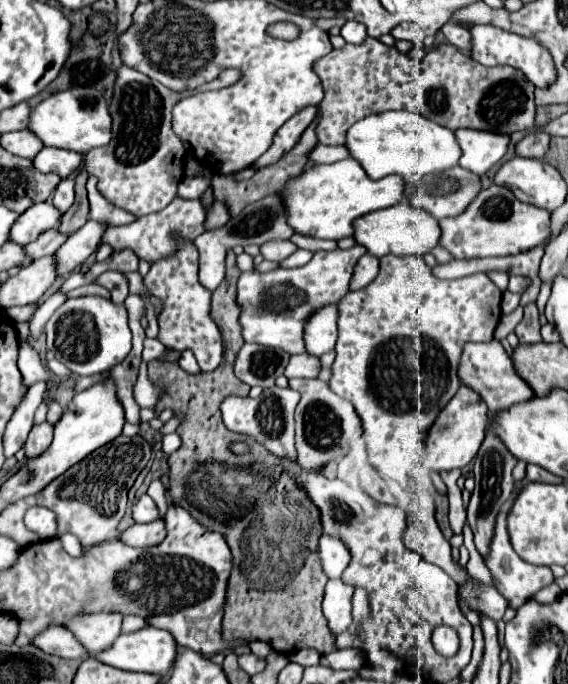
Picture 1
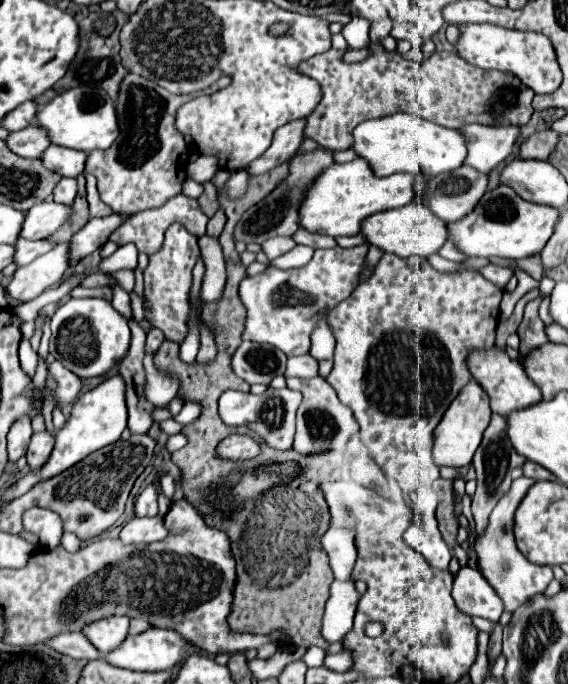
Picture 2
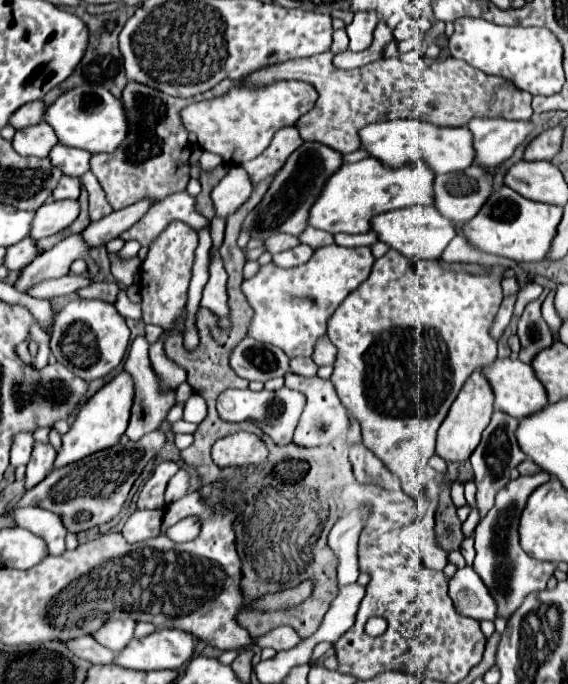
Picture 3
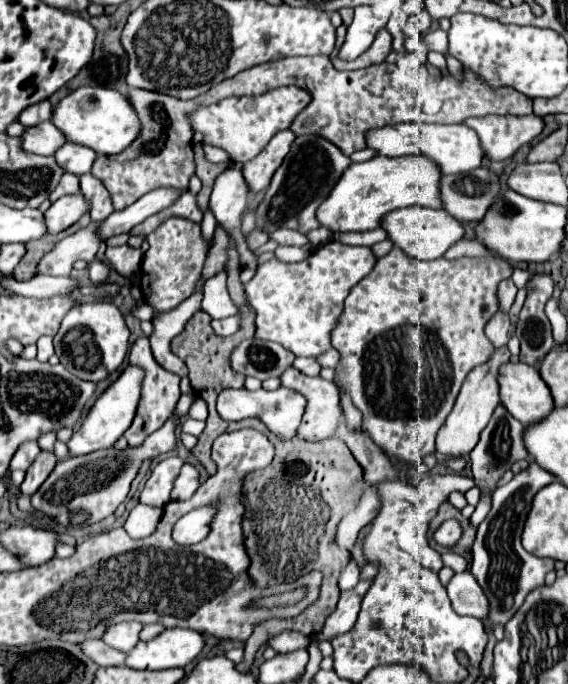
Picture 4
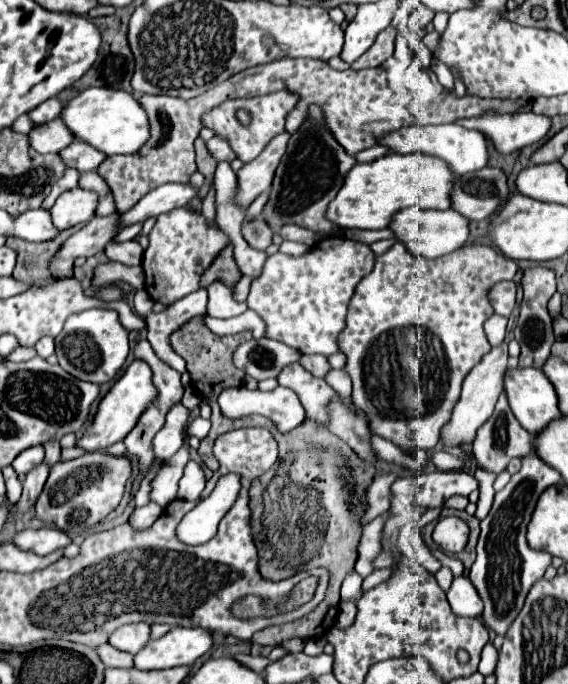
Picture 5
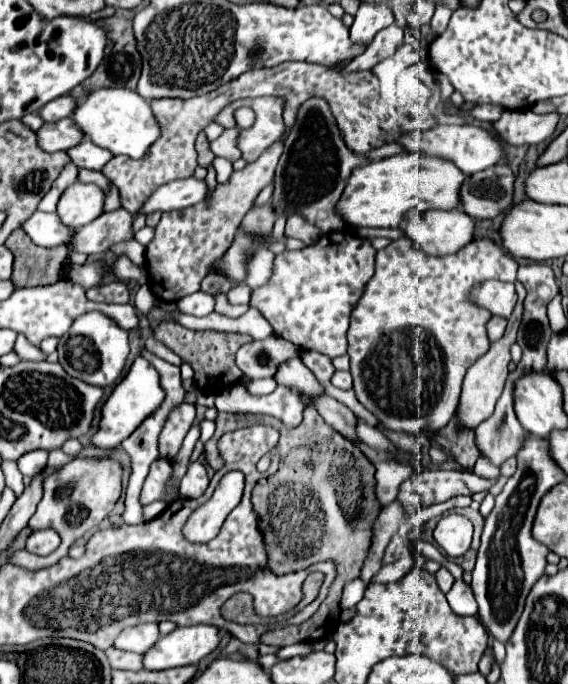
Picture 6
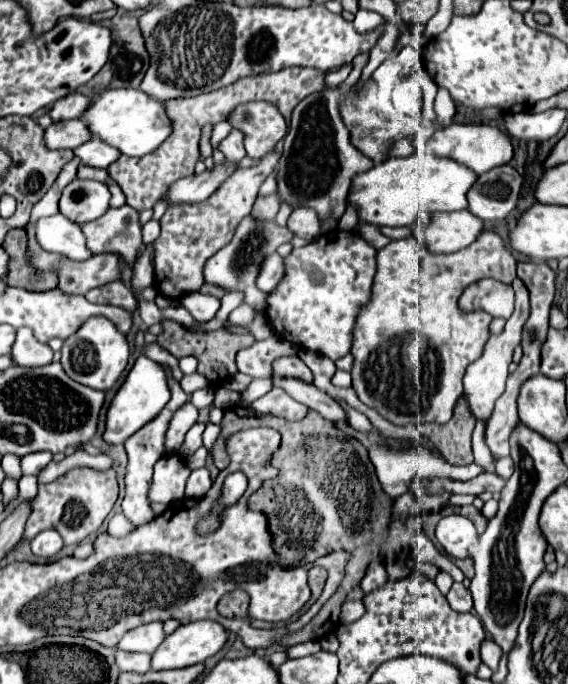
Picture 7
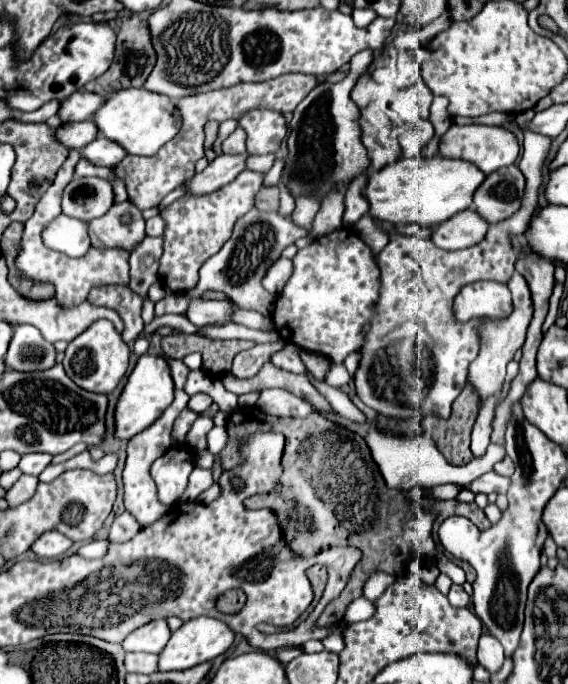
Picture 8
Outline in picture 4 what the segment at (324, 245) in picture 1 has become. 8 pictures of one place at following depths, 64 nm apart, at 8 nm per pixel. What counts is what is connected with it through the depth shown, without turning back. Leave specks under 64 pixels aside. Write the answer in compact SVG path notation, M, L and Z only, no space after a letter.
M316 228L316 230L308 232L308 238L310 238L312 246L320 246L332 238L332 232L328 228Z

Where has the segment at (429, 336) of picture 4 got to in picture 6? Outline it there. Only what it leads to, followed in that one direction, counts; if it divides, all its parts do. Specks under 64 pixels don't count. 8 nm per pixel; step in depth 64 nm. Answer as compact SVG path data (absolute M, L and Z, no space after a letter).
M408 236L400 238L398 242L388 244L384 250L378 250L378 254L376 254L376 272L374 272L372 280L366 284L366 290L364 290L360 302L352 310L352 320L350 320L350 330L348 330L348 356L350 356L350 372L352 372L352 378L354 378L356 398L370 412L374 412L374 416L378 416L378 420L390 430L402 430L402 432L418 434L422 430L440 430L442 426L446 426L450 422L450 418L456 414L458 400L460 400L460 386L462 386L462 378L466 374L466 368L470 364L474 364L490 346L490 340L488 340L488 334L486 334L486 322L492 318L492 314L488 310L482 310L482 308L474 306L466 296L470 294L472 286L482 282L482 280L492 278L492 280L502 280L502 282L514 282L516 280L516 270L518 270L518 262L510 254L506 254L492 238L472 240L470 244L466 244L456 254L438 256L438 258L426 256L420 248L414 248L414 242Z

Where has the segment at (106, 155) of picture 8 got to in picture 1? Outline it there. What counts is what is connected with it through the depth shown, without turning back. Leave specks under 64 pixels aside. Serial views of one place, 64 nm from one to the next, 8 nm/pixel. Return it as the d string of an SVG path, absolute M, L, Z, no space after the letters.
M42 148L34 158L34 168L40 172L54 172L60 178L68 178L82 164L82 154L62 148Z

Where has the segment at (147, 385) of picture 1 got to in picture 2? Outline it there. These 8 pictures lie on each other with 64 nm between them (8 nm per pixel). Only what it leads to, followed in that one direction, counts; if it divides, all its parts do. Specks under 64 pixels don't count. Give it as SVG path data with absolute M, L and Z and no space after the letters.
M148 354L144 358L144 368L148 376L146 398L156 406L166 406L178 394L178 380L170 380L166 372L154 368L154 356L156 354Z

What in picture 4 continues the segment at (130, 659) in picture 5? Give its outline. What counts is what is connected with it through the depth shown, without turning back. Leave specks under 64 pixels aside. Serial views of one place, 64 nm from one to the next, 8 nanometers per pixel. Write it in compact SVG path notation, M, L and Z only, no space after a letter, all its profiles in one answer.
M86 640L80 646L100 666L124 666L126 654L106 646L102 640Z

